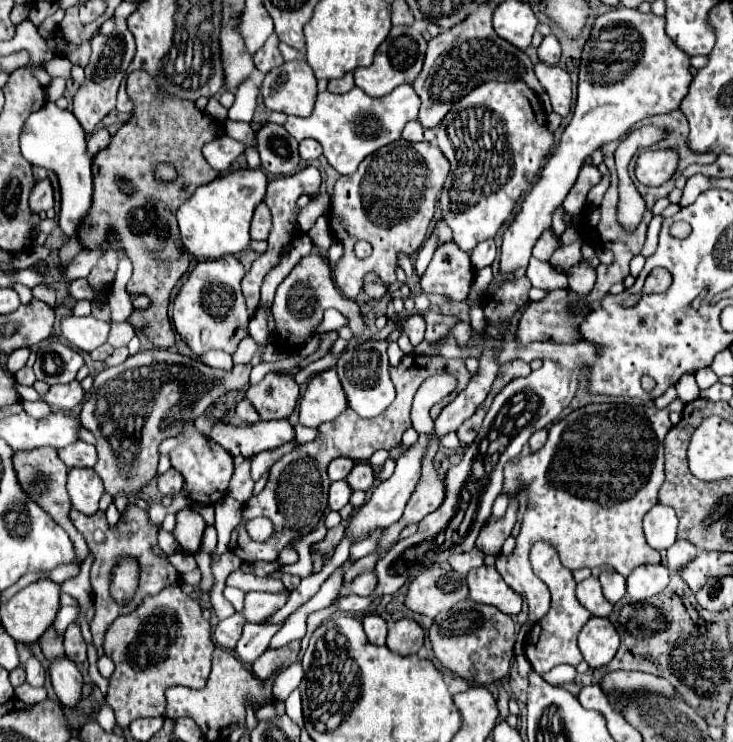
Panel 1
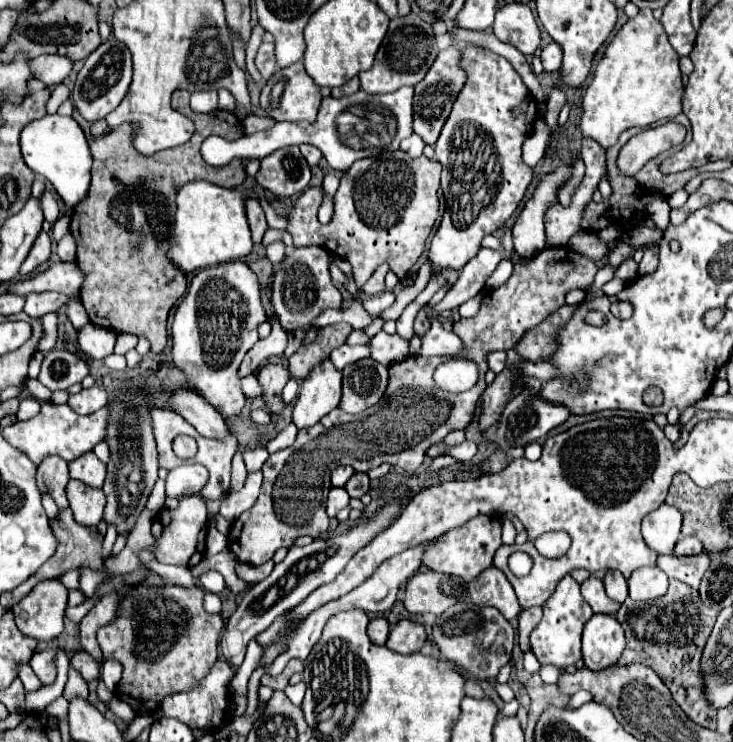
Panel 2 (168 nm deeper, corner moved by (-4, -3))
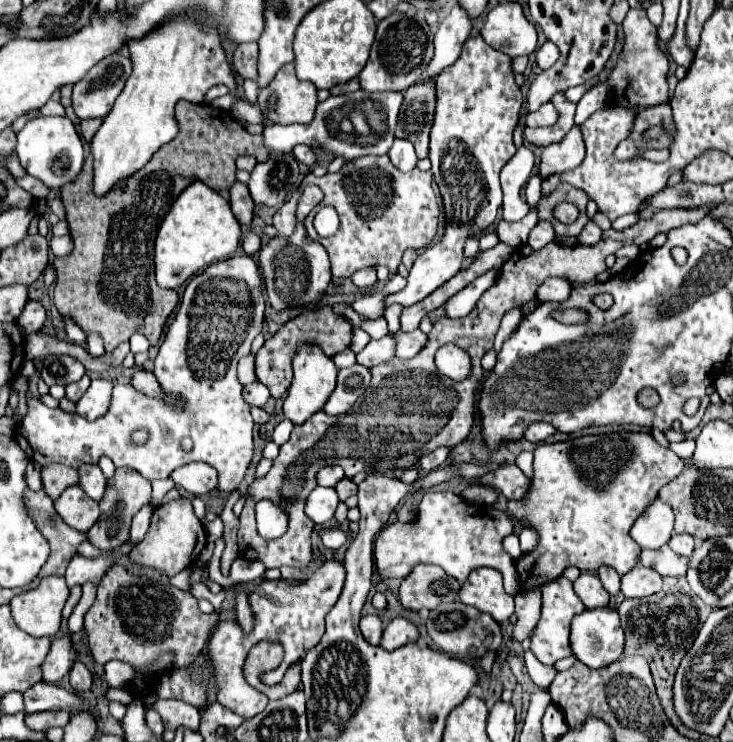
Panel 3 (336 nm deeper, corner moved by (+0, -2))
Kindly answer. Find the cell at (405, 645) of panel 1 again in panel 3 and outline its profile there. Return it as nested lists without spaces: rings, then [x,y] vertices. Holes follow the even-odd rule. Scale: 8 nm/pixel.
[[[395,618],[387,624],[387,628],[383,630],[383,638],[381,638],[381,646],[385,650],[397,650],[405,644],[411,644],[419,638],[419,630],[413,622],[405,620],[405,618]]]

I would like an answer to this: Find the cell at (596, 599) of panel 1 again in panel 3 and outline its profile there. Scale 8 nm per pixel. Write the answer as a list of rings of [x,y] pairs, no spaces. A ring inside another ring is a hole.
[[[581,572],[581,576],[573,582],[575,594],[583,600],[587,608],[603,608],[603,604],[609,604],[611,596],[601,586],[601,580],[595,574]]]

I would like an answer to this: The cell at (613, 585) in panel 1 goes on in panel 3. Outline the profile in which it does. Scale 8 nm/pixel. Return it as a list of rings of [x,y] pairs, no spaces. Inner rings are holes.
[[[601,566],[601,568],[597,570],[597,576],[599,576],[599,580],[603,582],[603,588],[605,588],[611,596],[615,596],[615,594],[619,592],[619,574],[617,574],[611,566]]]

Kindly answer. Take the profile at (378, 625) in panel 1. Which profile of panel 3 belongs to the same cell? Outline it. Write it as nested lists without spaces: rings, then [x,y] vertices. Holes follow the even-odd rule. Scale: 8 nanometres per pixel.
[[[363,616],[361,622],[359,622],[359,628],[361,628],[361,634],[363,638],[377,646],[381,642],[381,634],[383,634],[383,622],[379,616]]]

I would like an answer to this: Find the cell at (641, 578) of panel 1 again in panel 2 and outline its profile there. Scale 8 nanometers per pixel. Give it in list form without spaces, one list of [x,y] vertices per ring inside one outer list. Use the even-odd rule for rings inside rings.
[[[641,567],[629,577],[629,597],[633,601],[651,601],[667,591],[667,575],[659,567]]]

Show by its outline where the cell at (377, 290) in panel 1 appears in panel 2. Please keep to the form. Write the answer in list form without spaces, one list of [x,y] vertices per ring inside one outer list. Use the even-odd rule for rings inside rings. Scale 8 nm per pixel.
[[[384,263],[377,267],[375,273],[369,277],[369,281],[361,287],[363,293],[367,295],[379,295],[385,291],[385,277],[388,271],[390,270],[389,266]]]

